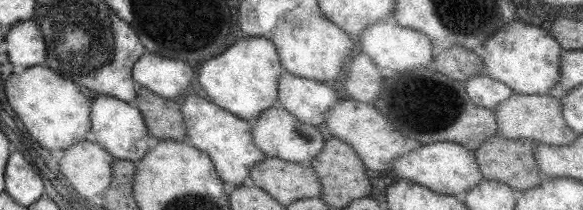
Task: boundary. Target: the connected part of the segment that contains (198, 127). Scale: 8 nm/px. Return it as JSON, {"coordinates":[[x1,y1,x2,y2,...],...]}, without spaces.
{"coordinates":[[188,95,180,106,180,112,187,128,186,141,210,157,228,193,241,186,249,178,250,169,265,159,265,154,252,140,252,124,219,108,207,98]]}

